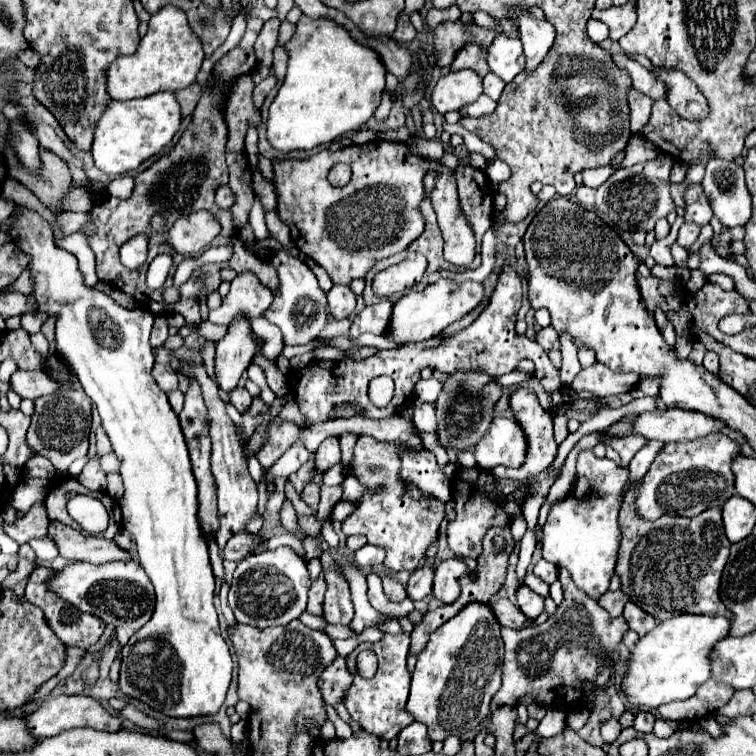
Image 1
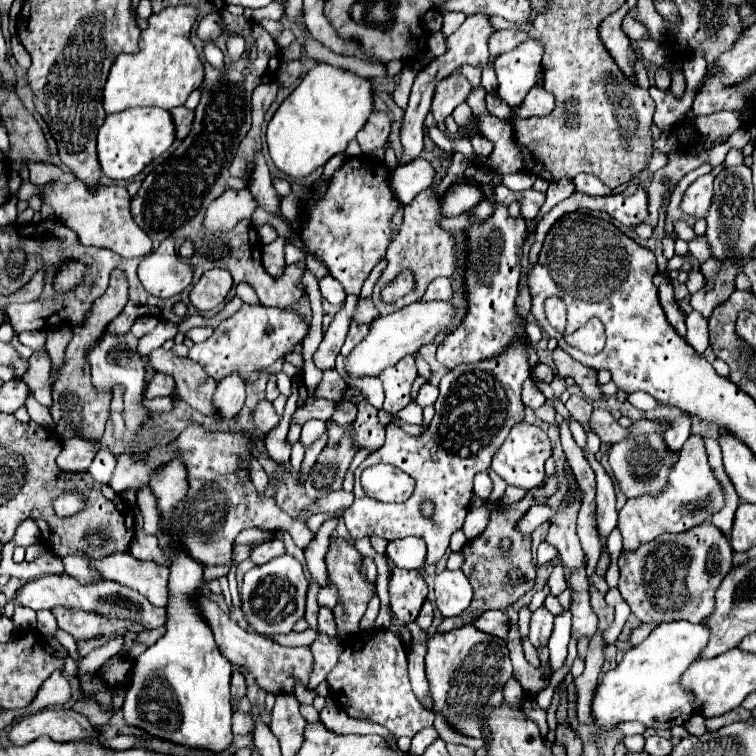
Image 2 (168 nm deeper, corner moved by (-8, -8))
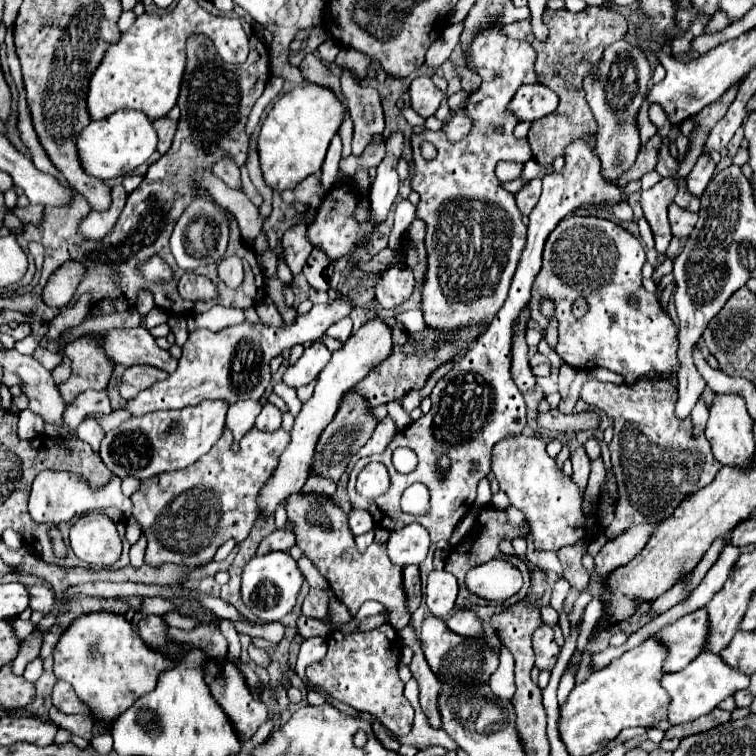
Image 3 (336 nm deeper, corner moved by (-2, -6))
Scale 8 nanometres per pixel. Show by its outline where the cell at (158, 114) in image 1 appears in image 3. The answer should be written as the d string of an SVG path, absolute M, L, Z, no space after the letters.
M117 110L105 120L95 120L77 136L77 152L81 166L87 174L109 180L127 176L127 172L141 166L157 148L157 132L153 122L145 118L139 110Z

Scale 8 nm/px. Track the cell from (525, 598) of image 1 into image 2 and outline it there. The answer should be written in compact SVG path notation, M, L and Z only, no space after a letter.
M541 606L531 616L529 642L535 648L543 648L543 646L547 646L547 642L551 638L551 632L553 632L553 614L545 606Z

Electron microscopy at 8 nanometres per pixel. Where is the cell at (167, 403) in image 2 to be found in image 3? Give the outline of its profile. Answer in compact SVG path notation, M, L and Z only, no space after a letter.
M119 408L119 410L113 410L111 414L89 414L89 418L95 418L97 422L99 422L99 426L103 428L103 432L109 432L109 430L113 430L113 428L117 428L125 418L129 418L131 414L127 412L127 410L123 410L123 408Z

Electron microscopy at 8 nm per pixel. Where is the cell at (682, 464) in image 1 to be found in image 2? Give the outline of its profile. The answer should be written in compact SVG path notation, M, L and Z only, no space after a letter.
M693 434L681 448L679 460L669 474L669 486L663 490L663 494L657 498L641 496L627 500L627 504L621 508L617 528L623 536L623 550L635 552L641 544L647 544L665 532L687 532L719 512L723 504L723 490L707 462L703 436Z

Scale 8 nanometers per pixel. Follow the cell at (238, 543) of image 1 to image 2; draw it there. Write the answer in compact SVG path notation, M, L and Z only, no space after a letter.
M275 538L275 540L271 540L271 542L259 544L259 546L251 552L251 560L253 560L255 564L265 564L265 562L269 562L269 560L281 556L281 554L285 554L285 546L283 546L281 540Z

